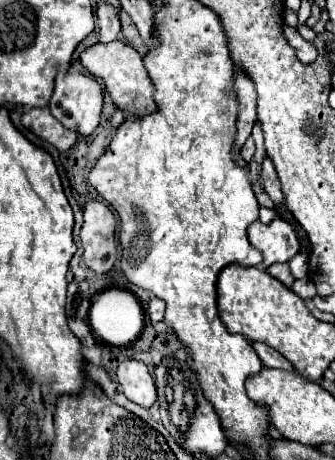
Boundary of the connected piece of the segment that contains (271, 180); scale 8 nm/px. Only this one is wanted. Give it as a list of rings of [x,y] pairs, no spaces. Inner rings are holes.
[[[269,157],[263,159],[263,187],[267,191],[267,195],[275,201],[275,203],[281,203],[283,201],[283,193],[281,193],[281,183],[277,179],[277,171],[273,167],[273,161]]]

